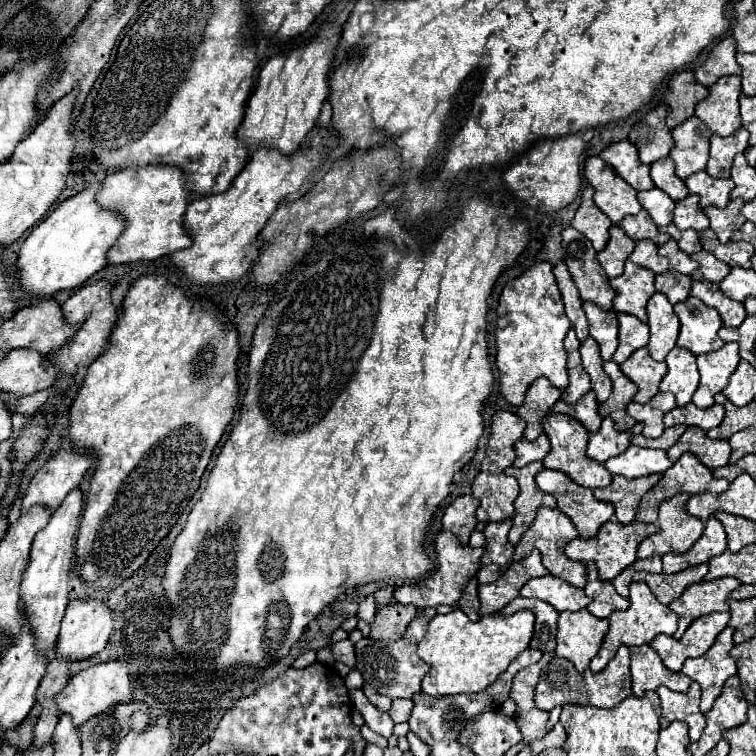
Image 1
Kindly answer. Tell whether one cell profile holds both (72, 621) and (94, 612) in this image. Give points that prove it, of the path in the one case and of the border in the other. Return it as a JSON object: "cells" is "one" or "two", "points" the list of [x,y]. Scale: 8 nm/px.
{"cells":"one","points":[[85,623]]}

